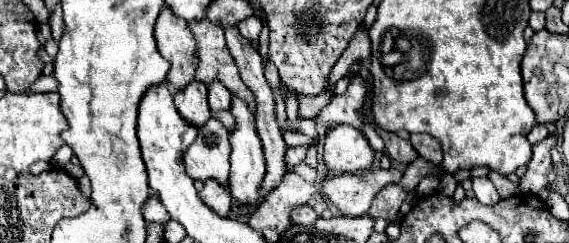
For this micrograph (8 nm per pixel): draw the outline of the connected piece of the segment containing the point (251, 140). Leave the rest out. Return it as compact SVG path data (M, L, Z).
M232 94L230 114L234 116L234 126L228 130L228 140L230 140L230 148L232 148L232 152L230 152L230 176L228 176L230 194L238 202L242 202L244 206L254 206L260 200L258 186L264 178L262 142L260 142L260 136L256 132L256 120L254 120L254 114L252 114L250 106L242 98L238 98L236 94Z

